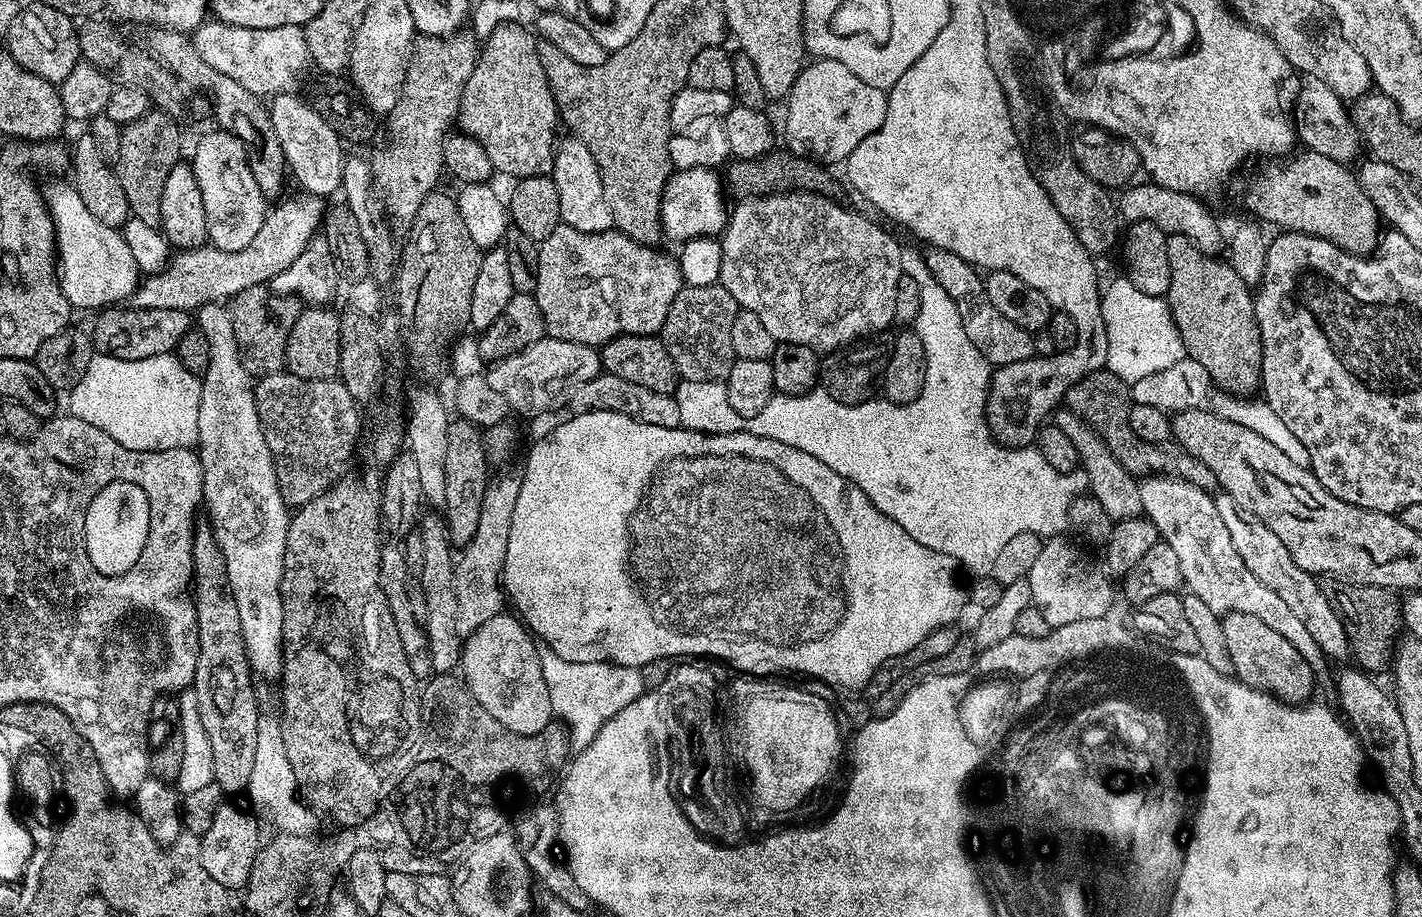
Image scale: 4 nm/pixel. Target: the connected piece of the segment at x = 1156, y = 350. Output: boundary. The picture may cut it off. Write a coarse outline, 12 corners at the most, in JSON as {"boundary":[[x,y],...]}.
{"boundary":[[1103,289],[1107,371],[1131,386],[1185,355],[1165,297]]}

